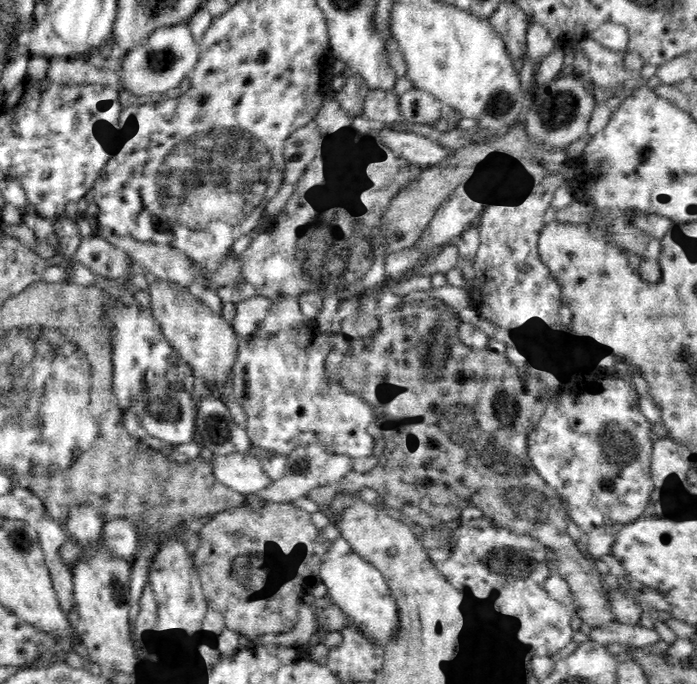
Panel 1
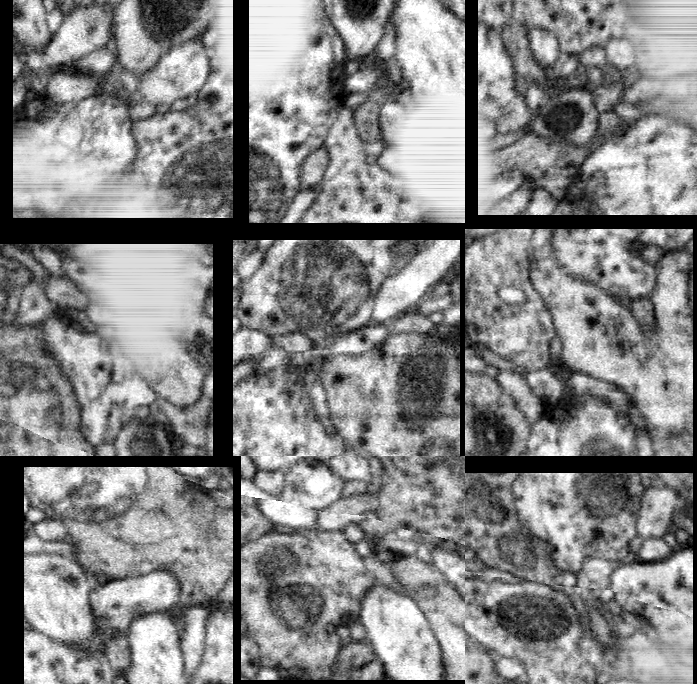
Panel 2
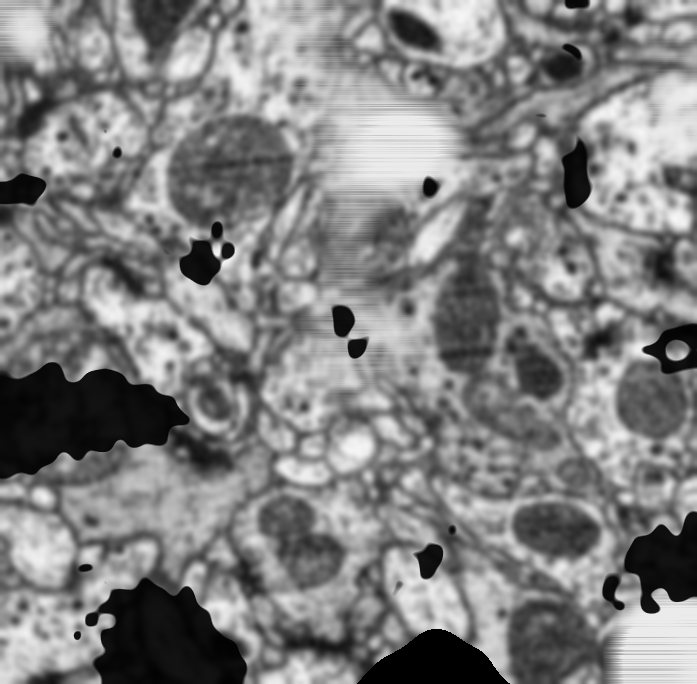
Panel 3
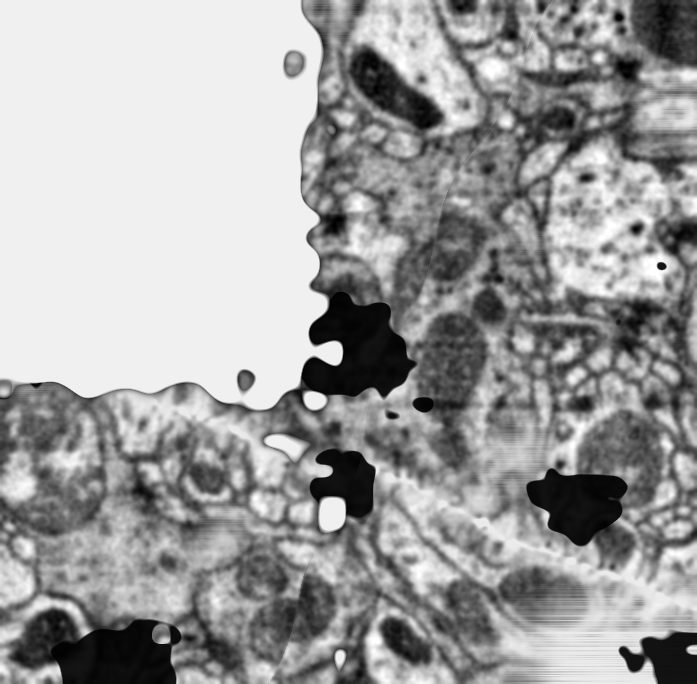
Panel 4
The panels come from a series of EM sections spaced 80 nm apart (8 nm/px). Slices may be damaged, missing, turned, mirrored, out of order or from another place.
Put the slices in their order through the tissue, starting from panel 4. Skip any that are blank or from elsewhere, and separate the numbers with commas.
4, 3, 2, 1

